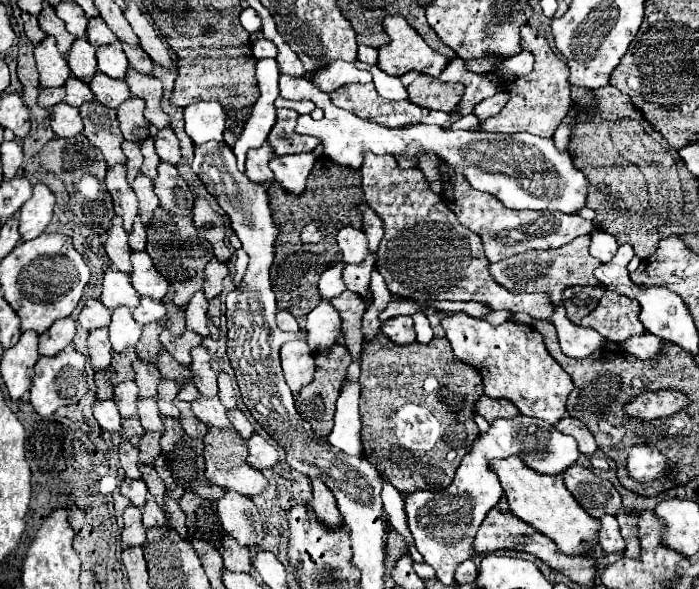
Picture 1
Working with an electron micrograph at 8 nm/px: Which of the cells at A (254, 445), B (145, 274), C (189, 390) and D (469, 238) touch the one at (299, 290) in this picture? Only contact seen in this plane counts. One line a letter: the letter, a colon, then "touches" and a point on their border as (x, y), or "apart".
A: apart
B: apart
C: apart
D: touches (361, 186)

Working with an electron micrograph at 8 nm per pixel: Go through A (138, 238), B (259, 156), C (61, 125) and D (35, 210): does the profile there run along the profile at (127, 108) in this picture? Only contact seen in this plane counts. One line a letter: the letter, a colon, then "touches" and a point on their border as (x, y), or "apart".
A: apart
B: apart
C: apart
D: apart

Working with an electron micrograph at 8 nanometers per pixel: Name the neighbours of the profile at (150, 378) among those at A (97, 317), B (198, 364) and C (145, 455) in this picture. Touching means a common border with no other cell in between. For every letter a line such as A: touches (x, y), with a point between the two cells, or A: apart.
A: apart
B: apart
C: apart

